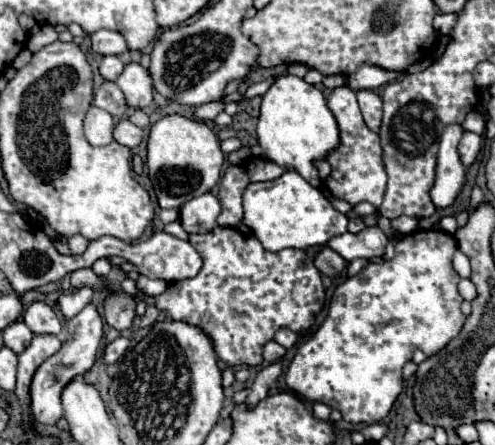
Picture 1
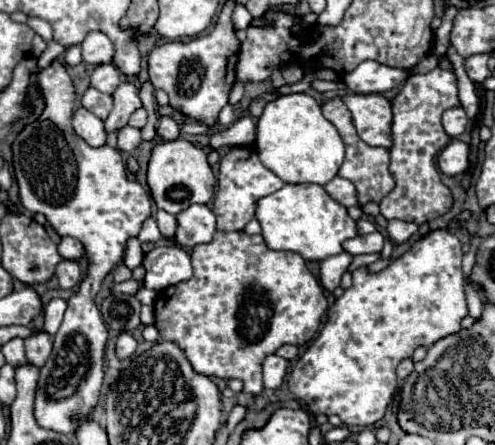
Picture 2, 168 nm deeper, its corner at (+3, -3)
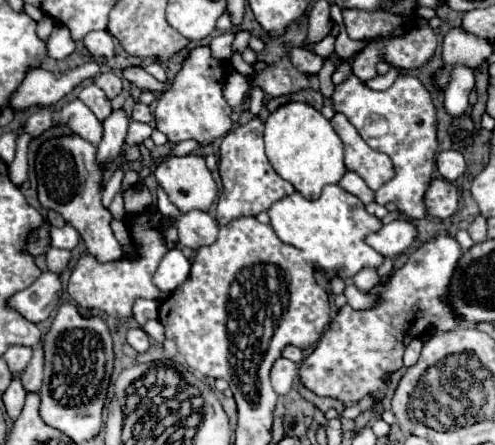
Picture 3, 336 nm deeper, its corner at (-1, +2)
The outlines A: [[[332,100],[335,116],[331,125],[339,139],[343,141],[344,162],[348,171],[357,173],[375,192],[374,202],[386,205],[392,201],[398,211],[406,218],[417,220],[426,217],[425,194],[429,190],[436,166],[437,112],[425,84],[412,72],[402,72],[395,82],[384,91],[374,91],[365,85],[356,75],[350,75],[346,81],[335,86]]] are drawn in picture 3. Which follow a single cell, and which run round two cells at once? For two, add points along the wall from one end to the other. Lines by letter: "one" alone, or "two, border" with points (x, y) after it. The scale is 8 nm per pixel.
A: two, border (336, 113), (340, 112), (372, 148), (384, 152), (390, 158), (394, 174), (375, 192)

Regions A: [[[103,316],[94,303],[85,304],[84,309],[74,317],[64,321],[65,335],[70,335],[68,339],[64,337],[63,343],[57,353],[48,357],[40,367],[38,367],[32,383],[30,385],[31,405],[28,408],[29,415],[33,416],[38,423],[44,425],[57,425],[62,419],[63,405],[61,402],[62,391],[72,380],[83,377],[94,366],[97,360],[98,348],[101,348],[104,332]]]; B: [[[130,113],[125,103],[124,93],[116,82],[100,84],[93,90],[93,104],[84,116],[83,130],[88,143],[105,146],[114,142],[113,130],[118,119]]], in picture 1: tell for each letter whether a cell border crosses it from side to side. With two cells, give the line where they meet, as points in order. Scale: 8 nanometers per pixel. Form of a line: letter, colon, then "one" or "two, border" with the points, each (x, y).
A: one
B: two, border (93, 104), (107, 110), (117, 119)

